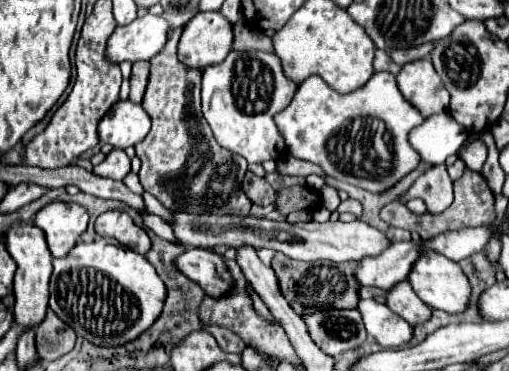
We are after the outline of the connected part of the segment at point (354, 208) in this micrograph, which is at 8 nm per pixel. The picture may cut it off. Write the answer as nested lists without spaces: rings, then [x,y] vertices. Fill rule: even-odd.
[[[346,199],[346,201],[342,201],[340,207],[338,207],[338,213],[344,213],[344,211],[354,213],[358,219],[362,217],[362,205],[360,205],[356,199]]]

